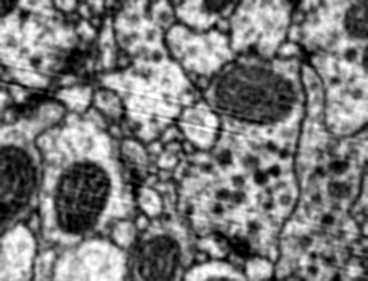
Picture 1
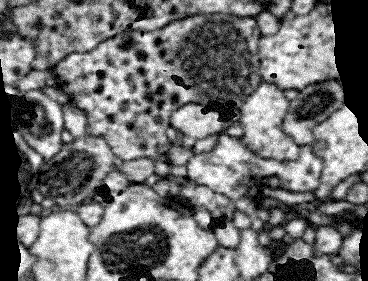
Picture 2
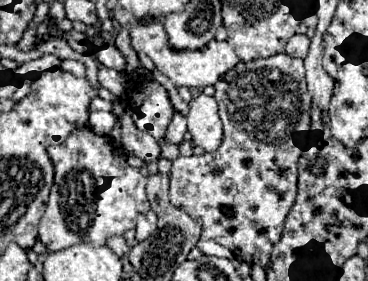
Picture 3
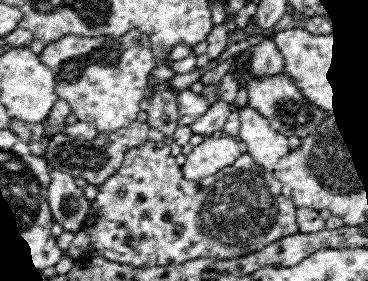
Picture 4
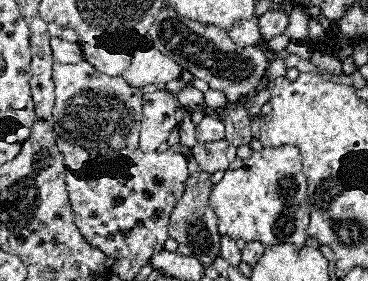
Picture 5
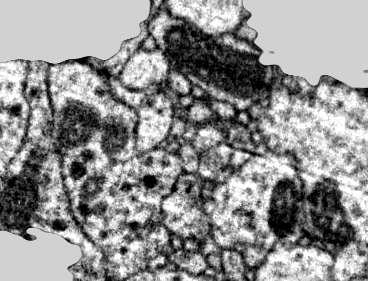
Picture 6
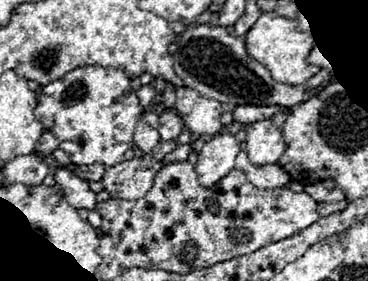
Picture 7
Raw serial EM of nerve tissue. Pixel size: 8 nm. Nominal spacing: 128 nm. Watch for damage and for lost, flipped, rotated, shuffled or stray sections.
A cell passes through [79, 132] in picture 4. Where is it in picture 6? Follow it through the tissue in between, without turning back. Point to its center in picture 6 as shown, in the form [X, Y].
[234, 270]

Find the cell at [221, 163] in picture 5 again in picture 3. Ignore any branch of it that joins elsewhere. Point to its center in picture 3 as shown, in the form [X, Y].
[143, 146]

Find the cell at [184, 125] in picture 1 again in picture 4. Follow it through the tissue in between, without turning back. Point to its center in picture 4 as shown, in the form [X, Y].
[215, 154]

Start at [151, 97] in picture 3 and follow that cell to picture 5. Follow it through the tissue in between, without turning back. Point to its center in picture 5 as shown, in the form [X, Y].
[210, 129]

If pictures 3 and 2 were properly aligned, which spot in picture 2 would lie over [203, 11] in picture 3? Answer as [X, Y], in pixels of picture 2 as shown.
[310, 110]

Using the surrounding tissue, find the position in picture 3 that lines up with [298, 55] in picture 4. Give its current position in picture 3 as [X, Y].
[140, 5]

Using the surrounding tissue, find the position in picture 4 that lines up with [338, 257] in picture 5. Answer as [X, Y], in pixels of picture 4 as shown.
[23, 32]

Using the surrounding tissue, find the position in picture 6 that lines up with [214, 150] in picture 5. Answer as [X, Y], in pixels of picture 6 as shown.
[214, 150]

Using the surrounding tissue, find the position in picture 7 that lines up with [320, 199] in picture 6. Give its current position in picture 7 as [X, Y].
[62, 55]

